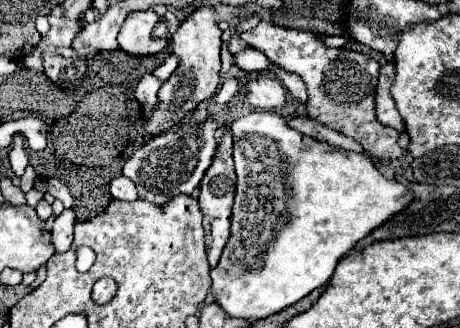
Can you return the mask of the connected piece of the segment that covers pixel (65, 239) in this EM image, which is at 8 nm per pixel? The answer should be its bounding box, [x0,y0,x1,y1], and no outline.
[52,209,76,251]

